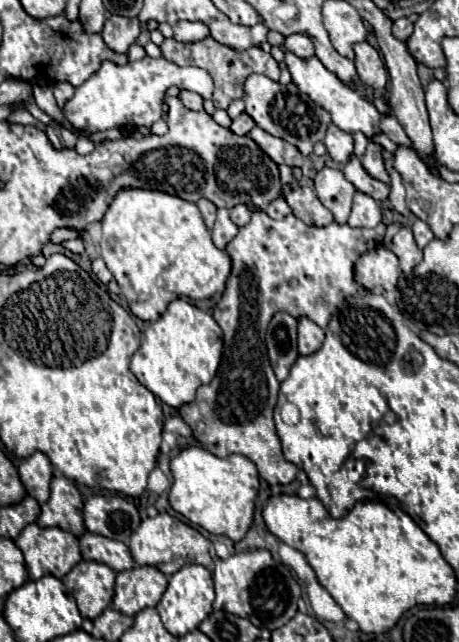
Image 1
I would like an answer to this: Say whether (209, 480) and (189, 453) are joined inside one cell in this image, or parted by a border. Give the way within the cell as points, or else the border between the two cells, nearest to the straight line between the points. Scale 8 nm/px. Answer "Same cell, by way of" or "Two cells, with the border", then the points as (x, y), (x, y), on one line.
Same cell, by way of (195, 476)

